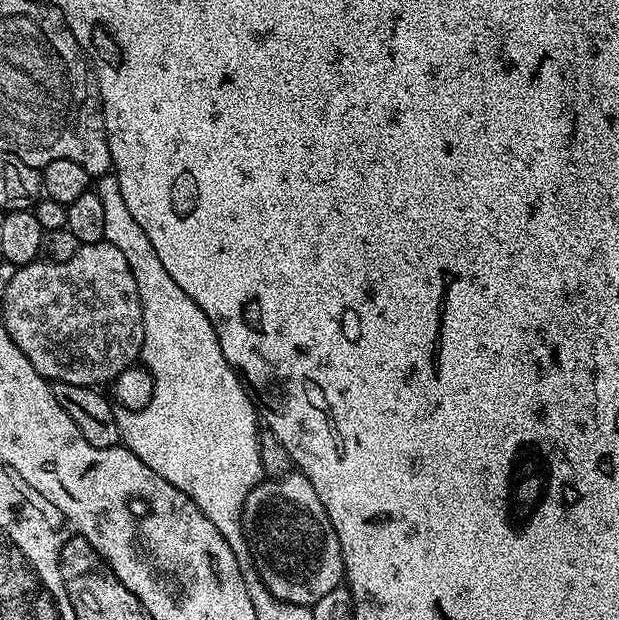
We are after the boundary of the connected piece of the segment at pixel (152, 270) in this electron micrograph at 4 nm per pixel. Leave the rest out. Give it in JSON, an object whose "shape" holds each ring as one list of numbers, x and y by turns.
{"shape":[[105,175,99,178,95,182,94,191,102,199,106,222,104,240,118,247,122,255,126,255,126,263,130,263,134,283,138,283,144,328,144,342,140,348,139,360,154,383,152,398,146,403,146,407,121,408,117,412,118,431,123,448,138,455,138,459,142,459,142,463,146,463,150,471,162,475,166,483,192,498,192,502,204,512,206,519,210,519,210,523,214,523,214,527,218,527,220,534,232,544,238,563,242,567,251,566,252,551,244,535,242,510,246,503,246,495,250,495,253,487,260,484,265,476,264,465,260,462,262,425,258,420,257,402,250,396,240,374,233,369,226,355,222,355,218,335,202,307,198,307,198,303,194,303,194,299,190,299,190,295,186,295,186,291,182,291,182,287,178,287,178,283,170,279,166,267,162,267,162,259,158,259,154,243,146,239,146,231,138,227,134,215,130,215,129,209,126,208,116,176]]}

